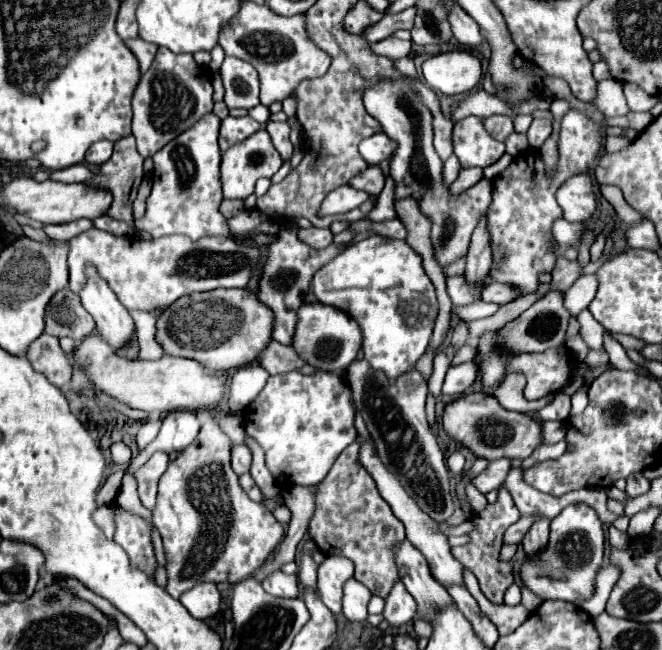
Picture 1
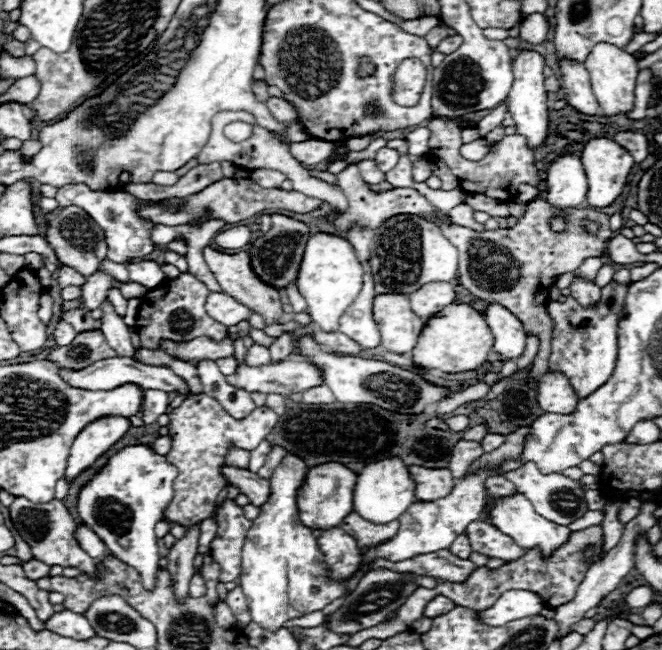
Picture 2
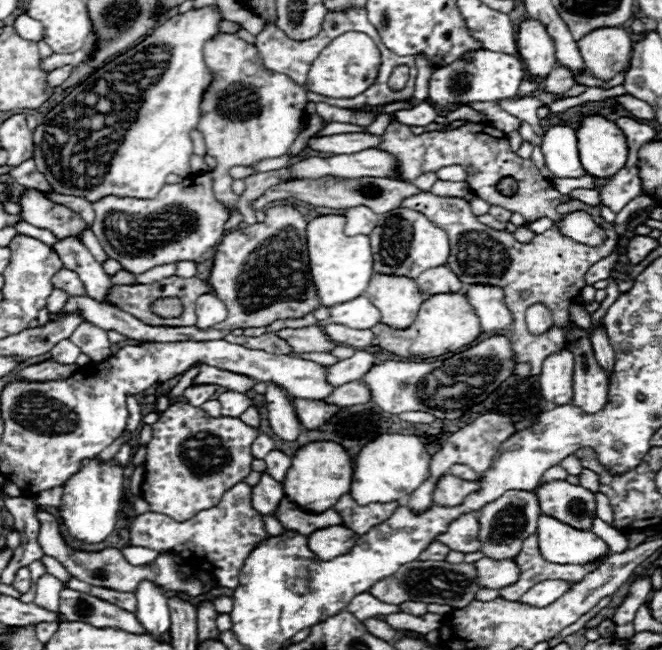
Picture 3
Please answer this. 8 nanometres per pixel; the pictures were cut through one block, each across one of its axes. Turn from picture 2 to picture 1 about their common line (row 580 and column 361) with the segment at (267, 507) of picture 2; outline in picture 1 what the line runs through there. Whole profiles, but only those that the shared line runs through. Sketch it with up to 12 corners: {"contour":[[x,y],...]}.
{"contour":[[374,234],[312,294],[358,322],[390,380],[426,352],[438,302],[422,256]]}

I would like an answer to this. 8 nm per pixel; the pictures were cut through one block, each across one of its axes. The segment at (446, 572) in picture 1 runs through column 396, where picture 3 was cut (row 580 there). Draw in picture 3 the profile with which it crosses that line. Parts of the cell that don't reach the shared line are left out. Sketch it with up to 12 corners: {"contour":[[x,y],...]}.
{"contour":[[514,560],[476,562],[484,588],[514,584],[520,570]]}

